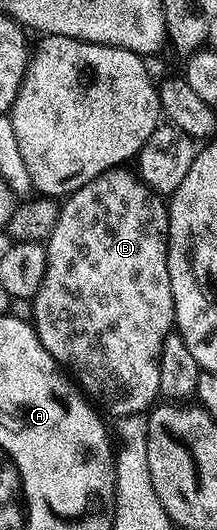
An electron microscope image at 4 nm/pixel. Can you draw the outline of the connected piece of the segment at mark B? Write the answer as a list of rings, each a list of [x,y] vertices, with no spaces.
[[[120,166],[103,172],[93,178],[85,186],[81,186],[62,201],[57,227],[47,239],[47,265],[45,278],[41,278],[41,286],[33,298],[33,315],[31,317],[38,340],[50,356],[58,361],[78,384],[78,387],[106,414],[114,418],[140,415],[148,411],[158,399],[160,388],[160,354],[164,340],[174,329],[175,307],[173,306],[173,290],[169,282],[169,266],[167,265],[167,235],[169,234],[169,208],[164,197],[153,191],[144,180],[139,179],[130,167]]]

